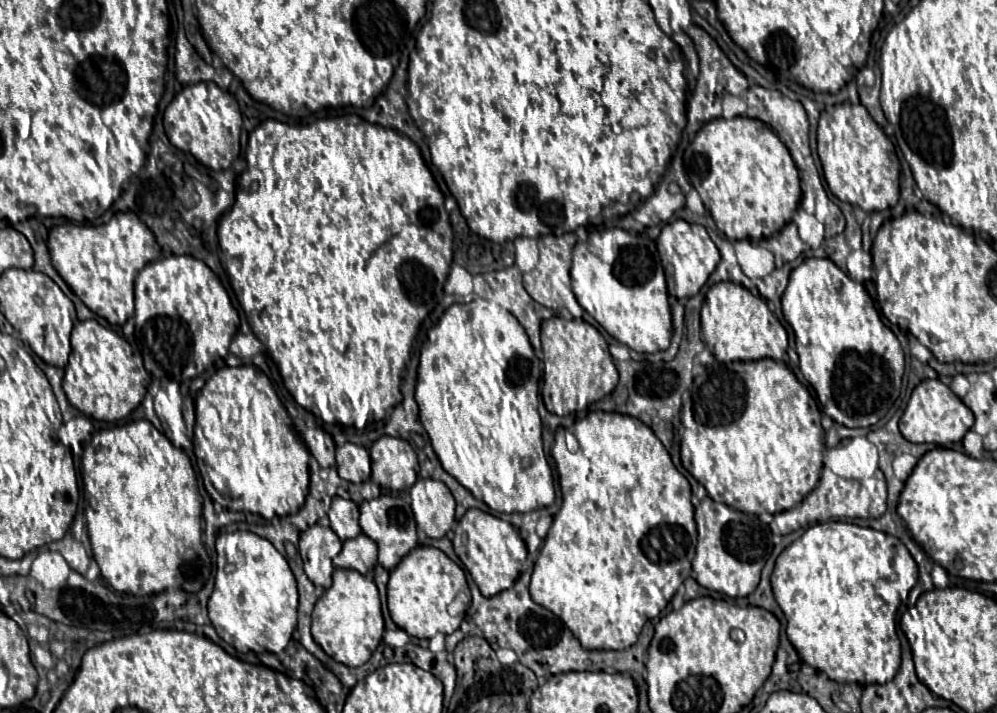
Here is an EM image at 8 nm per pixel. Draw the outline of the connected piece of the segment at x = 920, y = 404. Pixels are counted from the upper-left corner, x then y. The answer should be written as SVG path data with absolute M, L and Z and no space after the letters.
M922 380L910 394L908 406L900 418L900 432L906 440L922 444L922 442L932 442L932 444L952 444L960 442L964 434L972 428L974 424L974 414L972 410L940 380Z

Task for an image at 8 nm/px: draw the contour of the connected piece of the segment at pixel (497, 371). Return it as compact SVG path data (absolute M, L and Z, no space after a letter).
M482 298L470 304L452 304L428 332L428 342L422 346L416 384L420 422L444 470L496 512L512 514L538 510L550 506L556 496L552 470L544 456L542 424L538 416L540 376L540 360L524 328L508 310Z

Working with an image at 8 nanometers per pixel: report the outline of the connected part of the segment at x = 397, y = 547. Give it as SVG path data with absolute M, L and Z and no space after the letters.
M380 496L374 500L366 500L360 504L360 528L366 536L370 536L378 544L378 562L386 568L392 570L412 548L418 546L418 536L416 536L416 522L414 514L408 502L396 496Z

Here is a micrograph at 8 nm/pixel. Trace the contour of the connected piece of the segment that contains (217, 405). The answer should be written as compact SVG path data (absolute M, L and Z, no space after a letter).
M224 366L217 370L216 374L204 384L204 388L200 390L198 398L195 399L195 425L193 430L193 447L194 454L196 454L196 460L198 460L198 470L200 470L200 476L202 476L202 482L204 482L204 488L206 492L218 502L222 504L224 508L228 510L246 510L246 512L254 512L254 514L260 514L264 516L266 520L270 520L274 514L276 516L286 516L286 514L294 514L298 512L302 506L304 506L304 500L306 500L306 494L308 494L308 474L306 474L306 464L310 460L310 452L306 454L306 444L301 441L297 432L294 432L294 422L292 418L288 416L286 408L282 406L282 402L278 400L270 380L256 368L256 366L238 366L238 368L230 368L230 366Z

